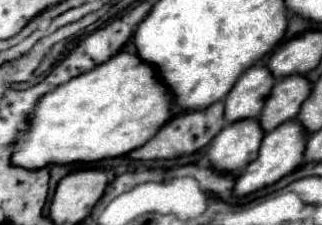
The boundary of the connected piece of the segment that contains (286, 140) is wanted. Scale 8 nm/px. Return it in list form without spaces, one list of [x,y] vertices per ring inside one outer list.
[[[290,120],[288,124],[282,124],[280,128],[266,132],[258,158],[254,162],[250,162],[236,178],[236,188],[234,188],[234,196],[236,198],[244,198],[252,192],[258,192],[270,184],[276,184],[280,178],[284,178],[286,174],[294,172],[302,160],[304,160],[304,146],[306,146],[306,132],[304,128],[300,128],[300,124],[296,120]]]

